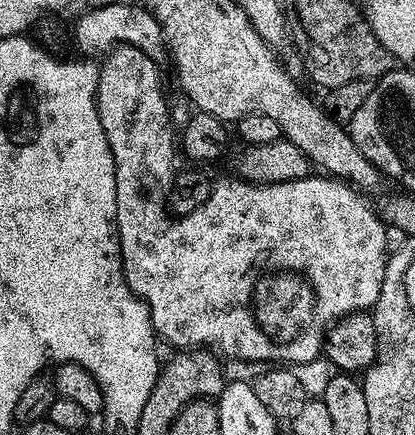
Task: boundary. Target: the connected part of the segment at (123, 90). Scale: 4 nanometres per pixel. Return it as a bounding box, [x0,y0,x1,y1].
[95,41,389,365]

